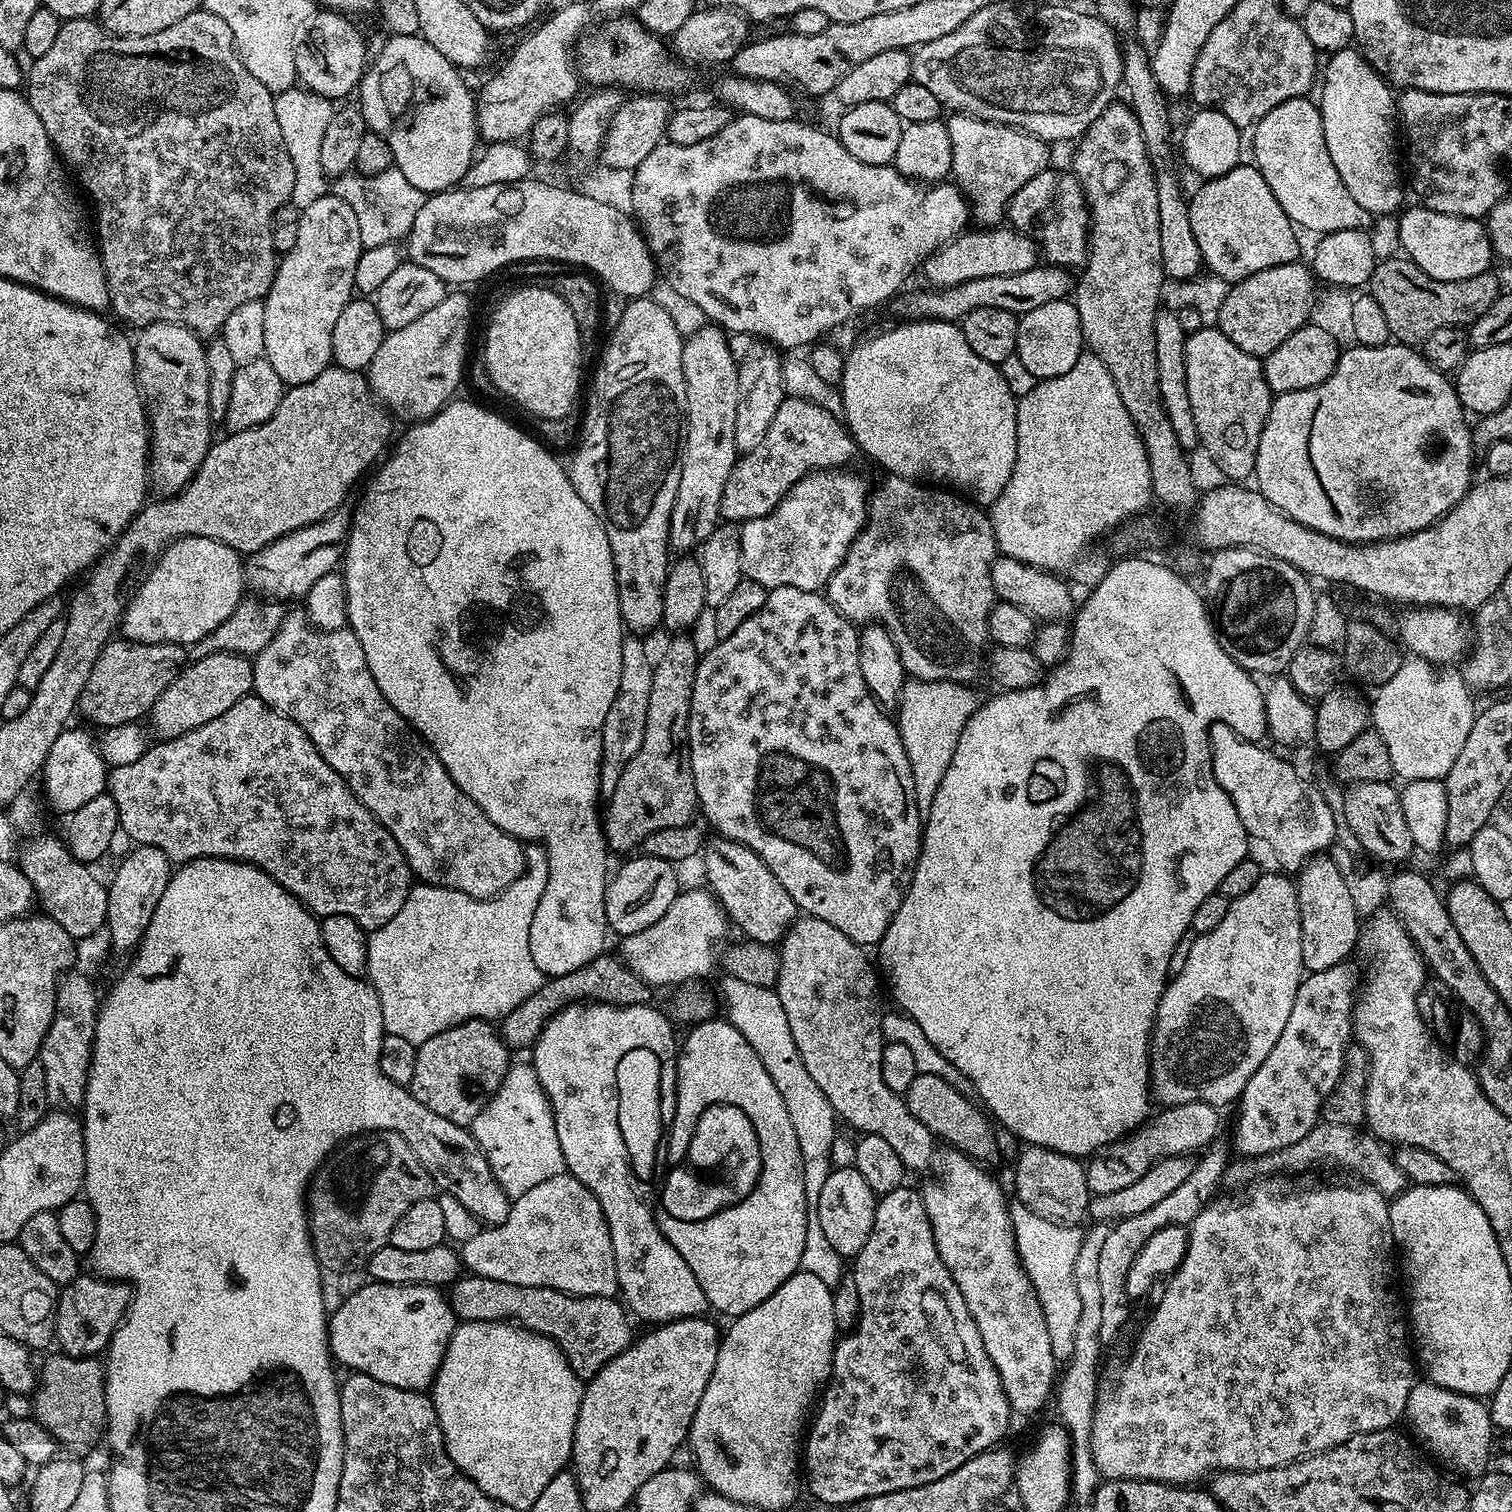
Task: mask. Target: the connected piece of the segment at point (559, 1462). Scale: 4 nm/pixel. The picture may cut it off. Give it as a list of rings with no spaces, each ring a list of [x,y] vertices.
[[[470,1320],[461,1323],[444,1355],[444,1361],[440,1364],[436,1378],[430,1386],[430,1399],[436,1417],[440,1423],[440,1429],[444,1435],[444,1448],[448,1451],[448,1456],[456,1464],[460,1471],[465,1472],[472,1481],[484,1491],[485,1496],[494,1498],[513,1510],[527,1510],[534,1506],[534,1498],[550,1486],[550,1482],[560,1472],[565,1471],[566,1465],[572,1457],[572,1443],[574,1442],[574,1430],[576,1429],[576,1419],[578,1410],[582,1406],[585,1385],[582,1383],[576,1371],[568,1365],[568,1360],[564,1356],[564,1351],[549,1336],[544,1336],[541,1332],[532,1332],[531,1329],[517,1326],[512,1322],[502,1320]]]

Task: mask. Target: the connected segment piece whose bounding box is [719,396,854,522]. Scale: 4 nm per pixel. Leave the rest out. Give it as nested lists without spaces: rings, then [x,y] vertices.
[[[788,396],[778,406],[766,438],[737,459],[722,486],[719,515],[728,522],[745,522],[770,515],[783,498],[809,472],[835,469],[852,456],[854,440],[823,404]]]

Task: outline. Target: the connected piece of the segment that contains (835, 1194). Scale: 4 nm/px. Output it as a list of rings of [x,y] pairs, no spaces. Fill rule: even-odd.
[[[856,1167],[833,1168],[823,1177],[820,1193],[814,1196],[814,1215],[826,1234],[826,1242],[834,1246],[834,1250],[845,1258],[855,1258],[866,1246],[866,1238],[870,1238],[874,1226],[874,1214],[878,1203],[877,1193],[866,1186],[866,1178],[858,1174]]]

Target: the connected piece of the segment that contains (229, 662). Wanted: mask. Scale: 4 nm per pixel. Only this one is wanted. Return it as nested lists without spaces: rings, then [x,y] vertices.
[[[216,652],[189,663],[172,679],[170,686],[162,690],[158,702],[154,702],[150,721],[152,720],[155,739],[173,740],[182,734],[190,734],[190,730],[198,730],[198,726],[206,726],[206,722],[214,722],[214,718],[226,714],[226,710],[230,710],[234,702],[253,691],[252,666],[253,661],[249,657],[234,656],[229,652]]]

